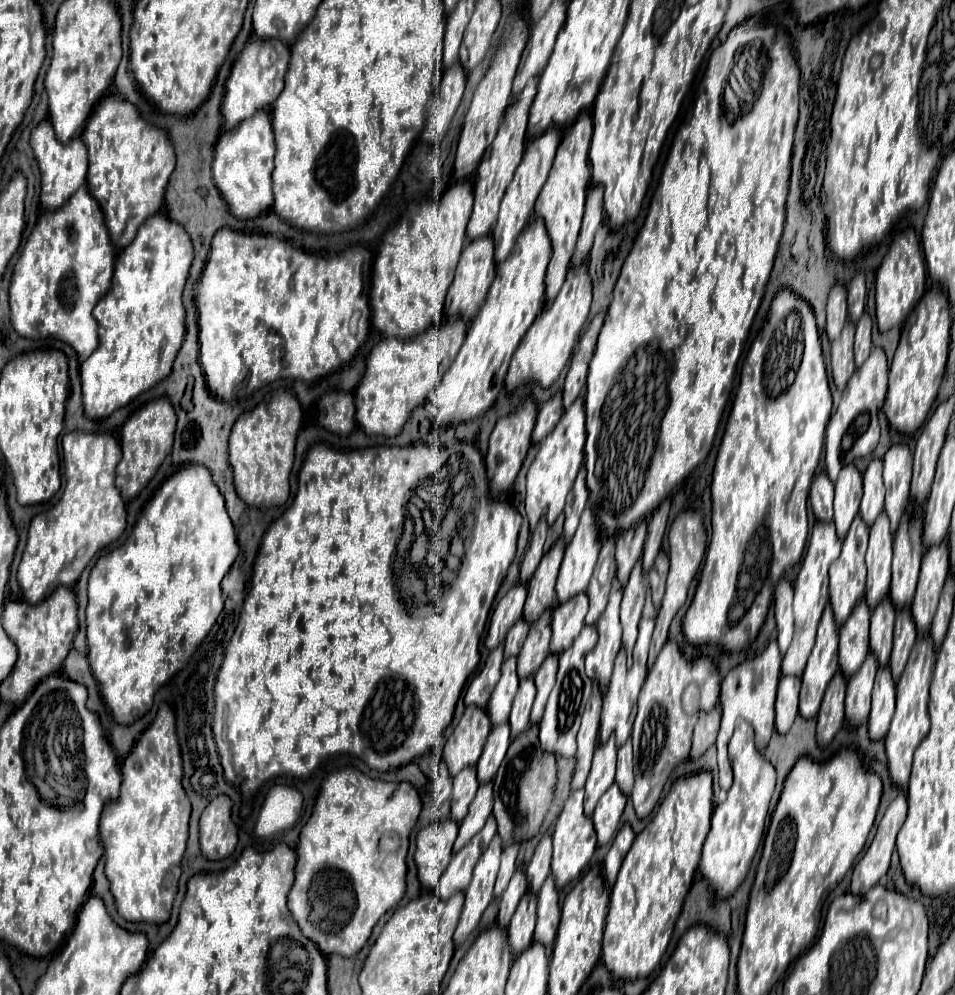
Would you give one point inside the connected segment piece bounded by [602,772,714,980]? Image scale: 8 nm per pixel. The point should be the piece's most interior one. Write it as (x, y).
(657, 873)

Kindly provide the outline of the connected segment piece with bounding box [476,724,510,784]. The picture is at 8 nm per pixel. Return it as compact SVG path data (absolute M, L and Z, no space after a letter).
M502 724L502 726L492 728L492 732L486 740L484 752L482 752L478 766L476 766L480 784L494 780L494 776L496 776L496 772L498 772L504 756L506 756L508 746L510 746L510 726Z

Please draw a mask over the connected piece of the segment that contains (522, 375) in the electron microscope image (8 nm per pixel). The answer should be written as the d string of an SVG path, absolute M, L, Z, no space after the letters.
M582 264L580 268L570 268L558 298L554 300L554 304L546 306L538 314L538 318L534 320L530 330L524 334L518 350L514 352L508 374L506 374L508 392L514 392L518 386L522 386L526 382L536 382L548 390L558 380L560 372L572 358L574 346L576 346L580 332L588 320L590 302L592 302L592 280L588 276L586 264Z

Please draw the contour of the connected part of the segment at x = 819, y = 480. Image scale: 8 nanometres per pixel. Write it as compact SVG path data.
M820 472L810 488L810 504L818 520L832 522L834 516L832 500L834 500L834 482L826 476L826 472Z

